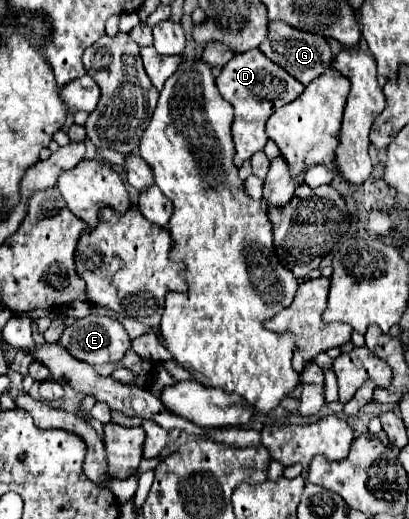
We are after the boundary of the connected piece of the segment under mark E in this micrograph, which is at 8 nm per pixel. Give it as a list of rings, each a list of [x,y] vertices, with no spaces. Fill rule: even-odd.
[[[85,316],[75,320],[61,336],[71,356],[87,364],[117,362],[131,348],[125,328],[107,316]]]

